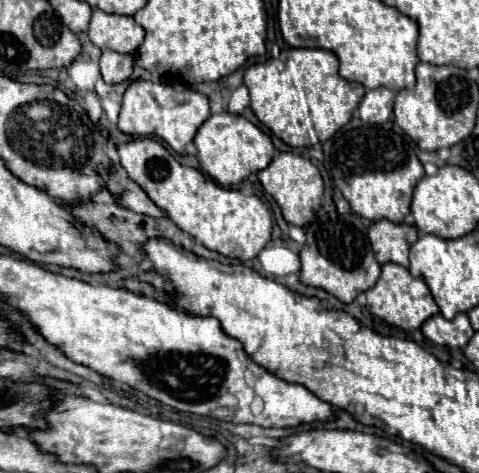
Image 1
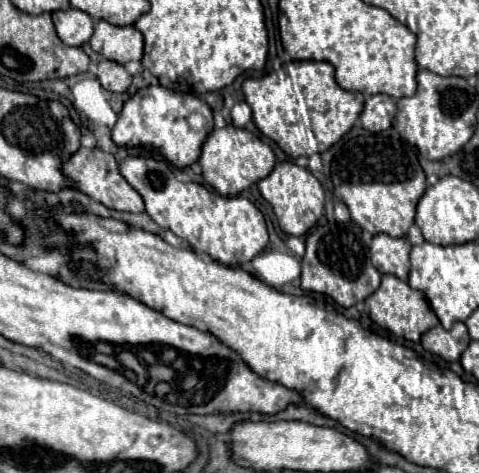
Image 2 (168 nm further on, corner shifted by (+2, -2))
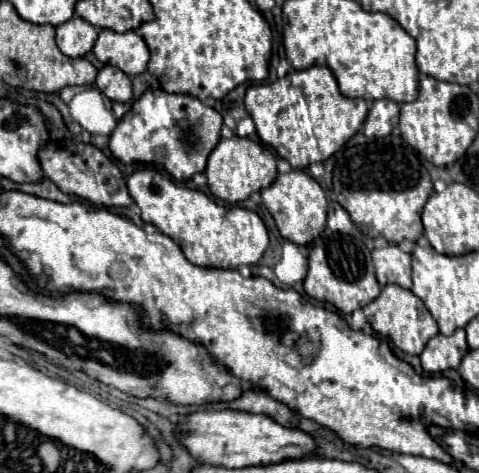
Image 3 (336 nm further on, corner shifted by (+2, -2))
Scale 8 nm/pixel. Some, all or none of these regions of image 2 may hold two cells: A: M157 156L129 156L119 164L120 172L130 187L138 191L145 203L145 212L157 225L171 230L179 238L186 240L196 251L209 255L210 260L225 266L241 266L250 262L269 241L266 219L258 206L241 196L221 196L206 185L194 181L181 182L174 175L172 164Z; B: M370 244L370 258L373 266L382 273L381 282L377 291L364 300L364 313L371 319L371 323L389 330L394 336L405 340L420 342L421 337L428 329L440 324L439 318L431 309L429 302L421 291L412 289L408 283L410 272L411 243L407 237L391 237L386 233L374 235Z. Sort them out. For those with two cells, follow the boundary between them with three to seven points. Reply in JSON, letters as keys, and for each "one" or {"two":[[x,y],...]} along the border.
{"A":"one","B":{"two":[[382,274],[390,273],[398,278],[407,280]]}}

